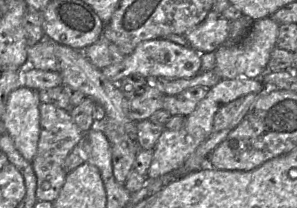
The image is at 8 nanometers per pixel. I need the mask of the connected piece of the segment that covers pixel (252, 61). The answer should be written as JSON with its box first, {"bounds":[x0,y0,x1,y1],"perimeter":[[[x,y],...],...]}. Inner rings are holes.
{"bounds":[215,17,278,79],"perimeter":[[[271,17],[259,19],[241,42],[221,45],[215,51],[217,74],[222,79],[261,78],[276,47],[278,28]]]}

